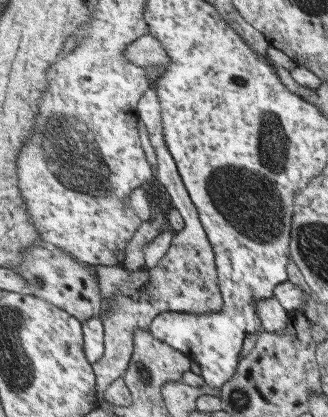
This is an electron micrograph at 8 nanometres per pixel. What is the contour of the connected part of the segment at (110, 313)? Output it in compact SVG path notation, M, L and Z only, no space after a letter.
M151 87L139 102L139 121L147 125L152 144L159 156L158 167L155 168L155 180L165 187L169 195L170 205L178 210L183 219L183 228L176 232L171 250L157 267L147 271L130 271L125 265L99 265L97 276L102 289L104 301L109 300L112 307L100 316L104 320L105 355L93 364L98 376L98 401L106 400L106 391L112 383L125 375L134 357L134 331L149 328L160 313L183 312L195 315L219 311L222 294L218 287L218 272L214 262L214 251L209 237L202 226L197 208L186 191L179 175L178 164L170 152L166 142L162 121L162 103L158 92Z

